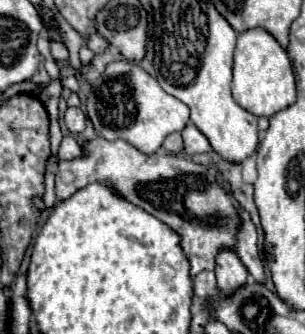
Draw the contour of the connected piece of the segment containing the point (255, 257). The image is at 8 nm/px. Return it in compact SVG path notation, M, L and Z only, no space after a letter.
M242 209L240 211L240 219L242 219L242 227L238 231L238 257L240 261L246 265L248 273L254 277L256 283L266 283L266 273L264 273L264 263L260 259L258 253L258 239L256 239L256 227L250 221L250 215Z

